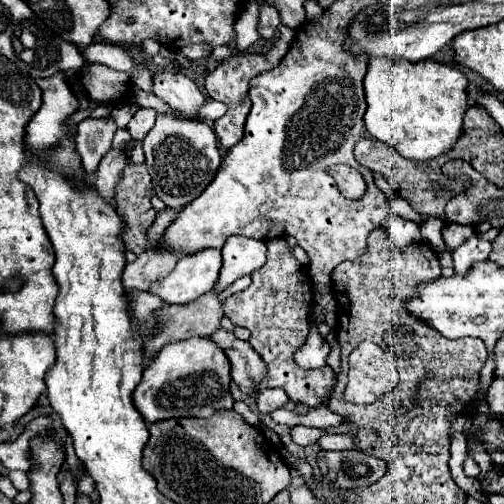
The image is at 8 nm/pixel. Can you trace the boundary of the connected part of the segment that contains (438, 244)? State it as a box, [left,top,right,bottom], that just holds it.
[420,217,446,253]

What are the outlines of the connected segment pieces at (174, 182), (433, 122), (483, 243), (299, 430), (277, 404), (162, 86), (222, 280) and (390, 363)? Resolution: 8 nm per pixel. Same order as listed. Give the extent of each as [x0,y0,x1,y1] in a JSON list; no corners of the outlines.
[[142,115,222,209],[364,59,470,161],[454,235,492,273],[290,425,324,445],[256,389,288,413],[152,71,206,117],[214,237,266,291],[344,341,398,403]]

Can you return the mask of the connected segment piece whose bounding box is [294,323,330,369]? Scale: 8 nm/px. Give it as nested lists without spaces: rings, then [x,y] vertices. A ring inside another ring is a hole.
[[[312,323],[310,325],[310,335],[304,341],[304,347],[300,351],[296,351],[294,359],[302,369],[318,369],[326,365],[326,357],[330,353],[330,345],[326,343],[326,339],[320,335],[318,327]]]

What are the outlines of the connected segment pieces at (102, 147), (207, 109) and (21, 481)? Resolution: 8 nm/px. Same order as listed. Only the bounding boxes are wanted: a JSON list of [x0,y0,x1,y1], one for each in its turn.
[[76,117,116,173],[200,99,226,119],[8,470,30,491]]

